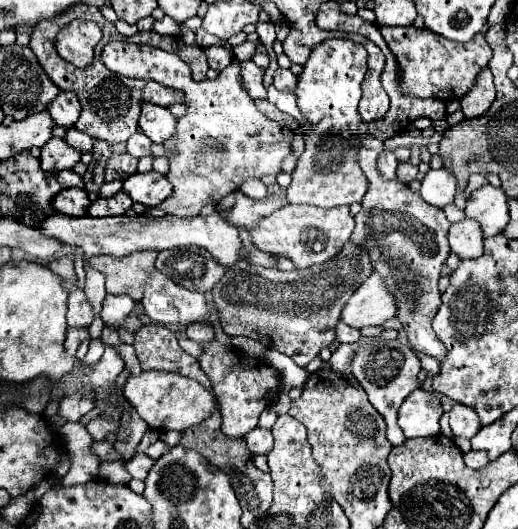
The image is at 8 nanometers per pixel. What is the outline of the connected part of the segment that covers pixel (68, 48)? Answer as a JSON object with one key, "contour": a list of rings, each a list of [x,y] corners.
{"contour":[[[76,19],[56,35],[56,51],[74,67],[88,67],[94,61],[94,49],[100,39],[102,31],[96,23]]]}

